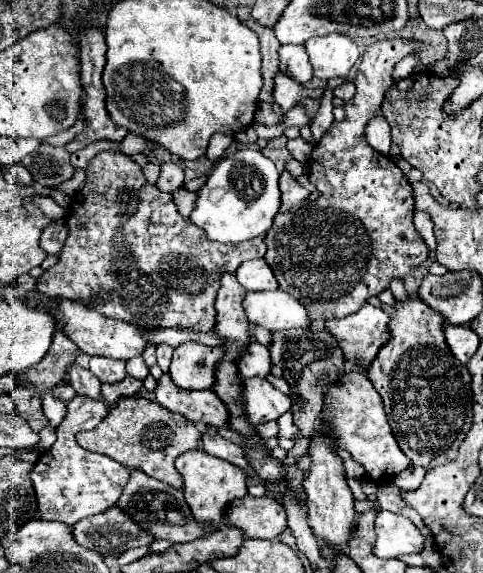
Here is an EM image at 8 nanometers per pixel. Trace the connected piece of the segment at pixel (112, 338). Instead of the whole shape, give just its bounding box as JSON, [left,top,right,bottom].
[55,300,147,360]

